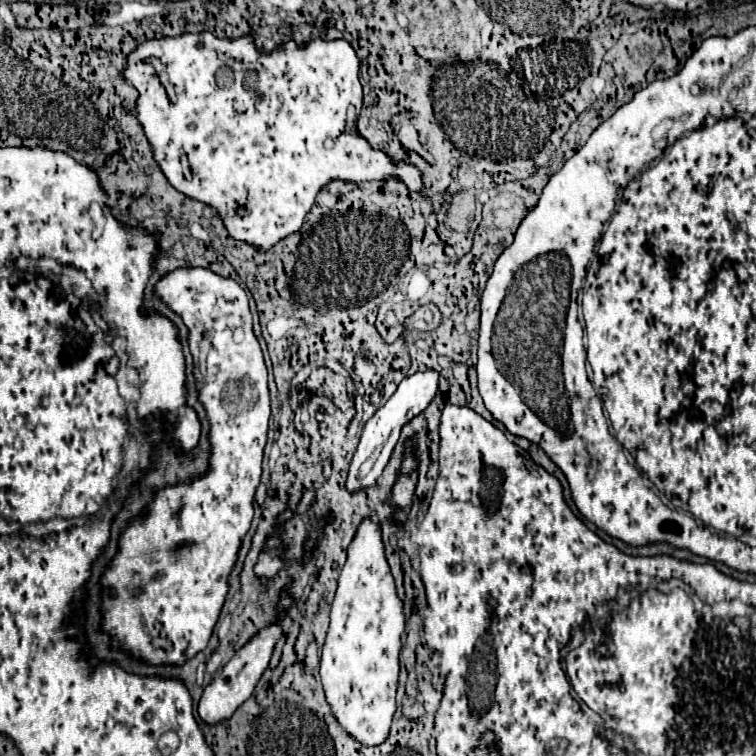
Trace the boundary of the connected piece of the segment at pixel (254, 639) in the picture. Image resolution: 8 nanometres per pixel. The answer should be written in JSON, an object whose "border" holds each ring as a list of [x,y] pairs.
{"border":[[[280,623],[262,627],[234,653],[234,657],[224,665],[224,669],[214,675],[214,679],[206,685],[204,695],[198,703],[198,713],[206,723],[220,723],[220,719],[230,717],[254,693],[254,687],[256,687],[258,679],[262,677],[262,673],[266,671],[272,651],[274,651],[276,643],[280,641],[280,637],[282,637]]]}

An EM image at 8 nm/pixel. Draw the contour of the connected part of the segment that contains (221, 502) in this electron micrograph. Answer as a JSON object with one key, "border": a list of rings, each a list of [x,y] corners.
{"border":[[[186,267],[186,269],[176,269],[172,273],[168,273],[164,279],[158,281],[156,285],[156,293],[162,297],[162,301],[172,309],[176,311],[186,327],[190,329],[190,349],[192,351],[200,351],[200,341],[202,337],[206,335],[206,331],[212,333],[212,349],[208,353],[208,359],[206,359],[206,373],[204,373],[204,379],[200,383],[200,401],[204,403],[206,407],[206,413],[208,413],[208,419],[210,419],[210,443],[212,443],[212,467],[210,471],[190,483],[190,485],[176,485],[176,487],[170,487],[170,489],[164,489],[164,491],[158,491],[150,503],[150,513],[148,517],[144,519],[134,519],[128,529],[124,531],[122,539],[120,539],[120,551],[118,555],[112,559],[112,569],[108,569],[108,573],[104,575],[102,579],[102,585],[104,585],[104,619],[102,619],[102,627],[110,633],[114,645],[126,649],[126,651],[132,651],[136,657],[144,657],[148,663],[152,665],[164,665],[164,663],[184,663],[186,659],[194,657],[200,649],[204,649],[208,645],[208,639],[212,637],[212,631],[214,631],[214,625],[220,617],[220,611],[222,611],[222,605],[226,601],[226,595],[230,591],[230,583],[228,583],[228,577],[234,569],[234,563],[238,559],[238,553],[240,553],[240,547],[242,547],[242,541],[244,541],[244,535],[248,533],[250,529],[250,523],[252,523],[252,517],[254,517],[254,495],[256,495],[256,489],[260,485],[260,475],[262,475],[262,457],[264,457],[264,445],[266,445],[266,435],[268,435],[268,421],[270,421],[270,393],[268,393],[268,377],[266,377],[266,365],[264,365],[264,359],[262,359],[262,351],[260,351],[260,345],[258,345],[258,339],[252,331],[252,315],[250,315],[250,307],[248,307],[248,297],[244,293],[244,289],[232,281],[232,279],[226,279],[226,277],[220,277],[216,273],[212,273],[210,269],[202,269],[202,267]]]}

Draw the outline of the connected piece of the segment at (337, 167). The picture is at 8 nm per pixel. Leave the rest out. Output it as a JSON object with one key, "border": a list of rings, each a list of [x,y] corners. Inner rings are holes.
{"border":[[[202,31],[202,33],[182,33],[180,37],[160,37],[160,39],[148,39],[144,43],[140,43],[130,55],[128,55],[128,67],[124,69],[122,77],[134,85],[134,89],[138,91],[138,99],[136,99],[136,111],[138,111],[138,121],[142,123],[144,127],[144,135],[152,147],[152,153],[154,153],[154,159],[156,163],[160,165],[164,177],[168,179],[168,183],[184,193],[186,197],[190,199],[196,199],[196,201],[202,201],[210,207],[214,207],[218,211],[218,215],[222,217],[224,221],[224,227],[228,229],[228,235],[236,241],[244,241],[248,243],[250,247],[256,247],[258,251],[268,251],[274,247],[274,243],[286,239],[288,235],[292,233],[298,233],[302,229],[302,223],[304,223],[304,217],[310,213],[312,205],[314,205],[314,199],[316,195],[320,193],[322,187],[326,187],[330,181],[346,181],[346,183],[362,183],[362,181],[388,181],[388,179],[396,179],[400,183],[404,183],[410,191],[416,191],[420,193],[424,189],[424,173],[408,163],[408,161],[398,161],[394,163],[392,157],[380,149],[374,149],[356,129],[356,123],[352,123],[360,109],[362,109],[362,83],[360,83],[360,59],[354,51],[354,47],[344,41],[344,39],[332,39],[332,41],[324,41],[322,37],[316,37],[316,39],[310,39],[306,43],[296,43],[294,39],[274,47],[272,51],[268,53],[262,53],[256,49],[256,43],[254,43],[254,37],[252,35],[242,35],[242,37],[236,37],[236,39],[220,39],[216,35],[212,35],[210,31]],[[148,59],[158,59],[166,71],[168,71],[168,81],[170,85],[174,87],[174,93],[176,93],[176,103],[170,101],[166,89],[160,85],[158,77],[156,77],[156,69],[146,63]],[[142,63],[142,71],[134,71],[136,65]],[[182,151],[184,151],[184,157],[188,161],[188,169],[182,169]]]}

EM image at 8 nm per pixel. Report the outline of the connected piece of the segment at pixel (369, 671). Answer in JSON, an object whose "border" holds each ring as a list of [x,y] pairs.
{"border":[[[364,519],[356,531],[356,537],[348,547],[348,561],[338,579],[338,591],[332,603],[330,627],[320,661],[322,685],[334,717],[354,739],[358,739],[364,745],[378,745],[388,737],[390,721],[396,711],[394,695],[398,687],[398,671],[400,671],[398,651],[400,651],[402,631],[404,631],[402,601],[396,597],[394,579],[390,575],[390,567],[384,557],[380,529],[370,519]]]}

